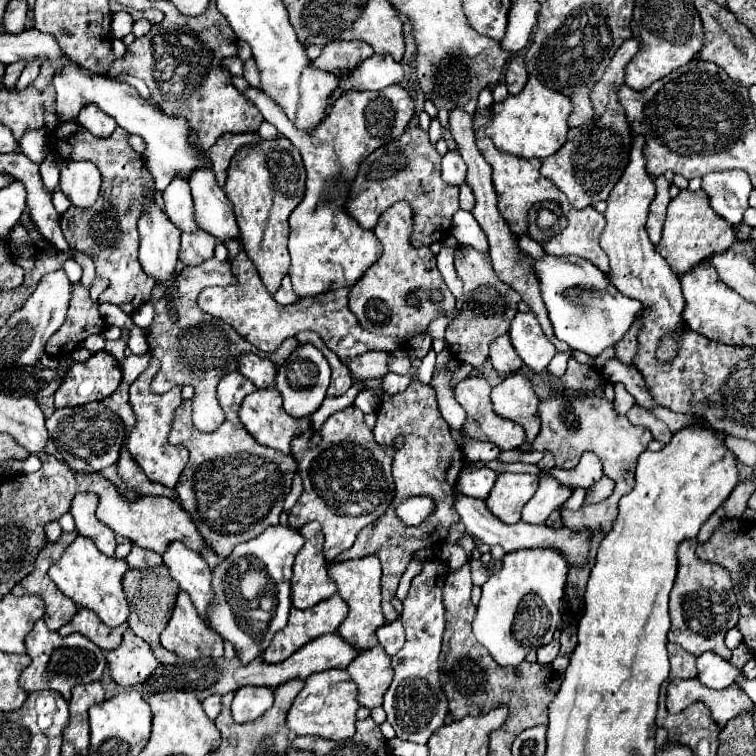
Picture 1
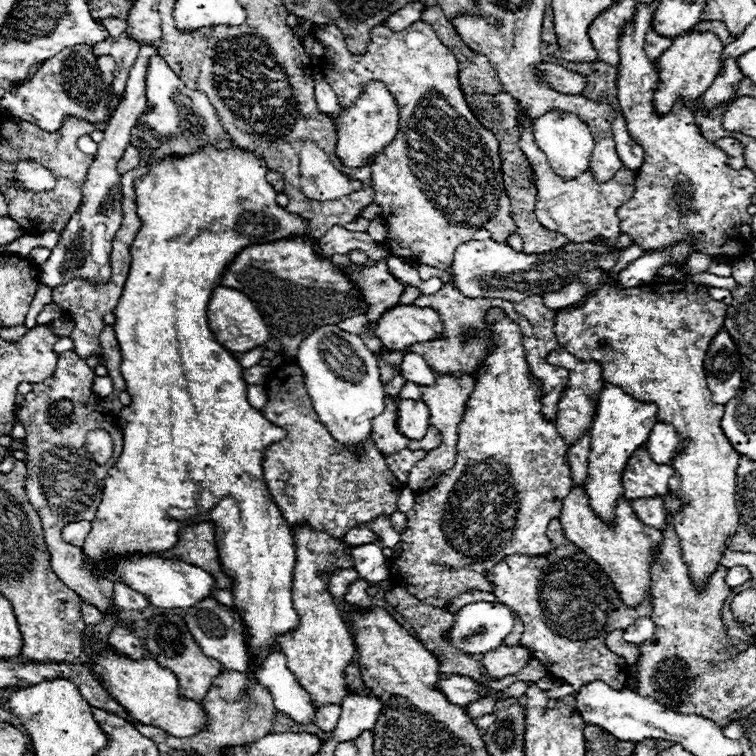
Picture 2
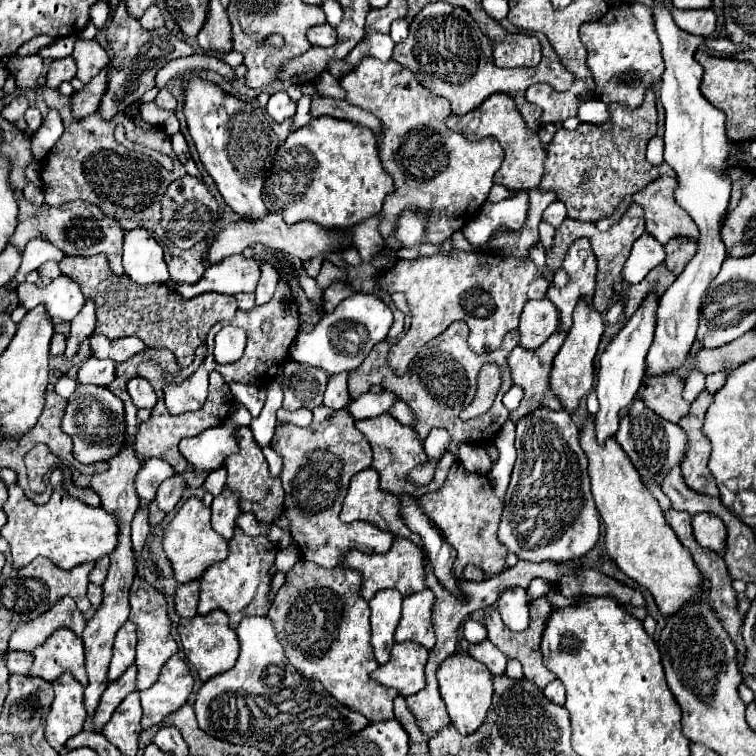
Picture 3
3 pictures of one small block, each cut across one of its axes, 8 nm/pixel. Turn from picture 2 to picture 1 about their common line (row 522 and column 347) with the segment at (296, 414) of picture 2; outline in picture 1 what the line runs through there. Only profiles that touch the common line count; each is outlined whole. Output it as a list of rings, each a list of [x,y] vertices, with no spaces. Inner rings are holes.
[[[240,250],[240,256],[236,256],[236,260],[230,262],[230,268],[232,268],[232,274],[236,276],[236,282],[230,286],[224,286],[224,288],[204,288],[196,302],[204,312],[232,324],[236,328],[236,332],[240,332],[240,336],[246,338],[258,350],[274,352],[286,338],[292,338],[302,330],[316,332],[324,340],[324,344],[332,352],[338,354],[338,358],[344,364],[346,364],[346,360],[350,360],[358,354],[364,354],[368,350],[384,350],[390,354],[400,348],[400,344],[396,344],[394,338],[370,334],[368,330],[364,330],[358,324],[356,316],[348,310],[348,298],[346,298],[348,288],[330,290],[330,292],[318,294],[314,298],[300,298],[298,304],[282,308],[268,294],[266,286],[262,284],[254,264],[248,260],[244,250]],[[346,338],[348,338],[348,342],[346,342]]]

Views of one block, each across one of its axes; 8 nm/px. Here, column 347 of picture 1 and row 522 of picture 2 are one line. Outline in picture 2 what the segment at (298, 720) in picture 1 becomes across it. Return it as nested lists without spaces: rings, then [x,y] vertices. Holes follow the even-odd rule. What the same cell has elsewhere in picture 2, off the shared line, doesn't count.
[[[684,282],[626,290],[600,286],[586,306],[556,314],[556,336],[564,350],[584,362],[596,360],[602,366],[604,382],[622,388],[640,402],[656,404],[658,420],[676,426],[682,442],[672,460],[674,476],[668,480],[668,488],[684,506],[674,514],[672,526],[698,590],[718,570],[728,538],[740,524],[734,490],[740,456],[720,428],[724,406],[710,400],[704,372],[706,350],[724,318],[724,302],[710,298],[706,286]]]

